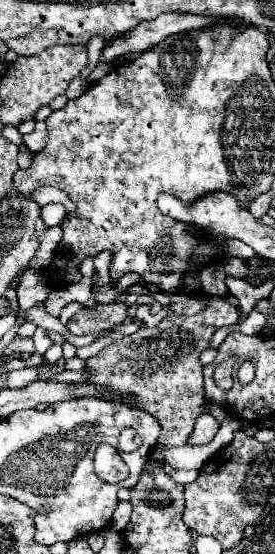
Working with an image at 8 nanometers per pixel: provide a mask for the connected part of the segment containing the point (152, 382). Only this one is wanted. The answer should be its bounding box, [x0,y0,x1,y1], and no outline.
[83,297,239,445]

